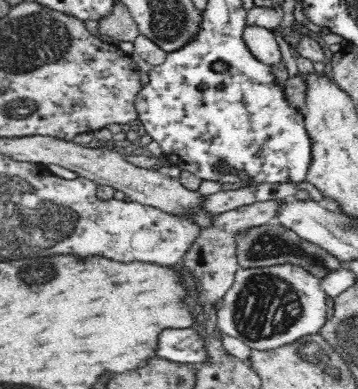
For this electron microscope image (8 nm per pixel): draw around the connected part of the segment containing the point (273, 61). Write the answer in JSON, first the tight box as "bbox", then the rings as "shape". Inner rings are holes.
{"bbox":[243,25,283,67],"shape":[[[247,25],[243,29],[243,41],[250,53],[264,65],[274,67],[283,63],[280,45],[273,30],[258,25]]]}

